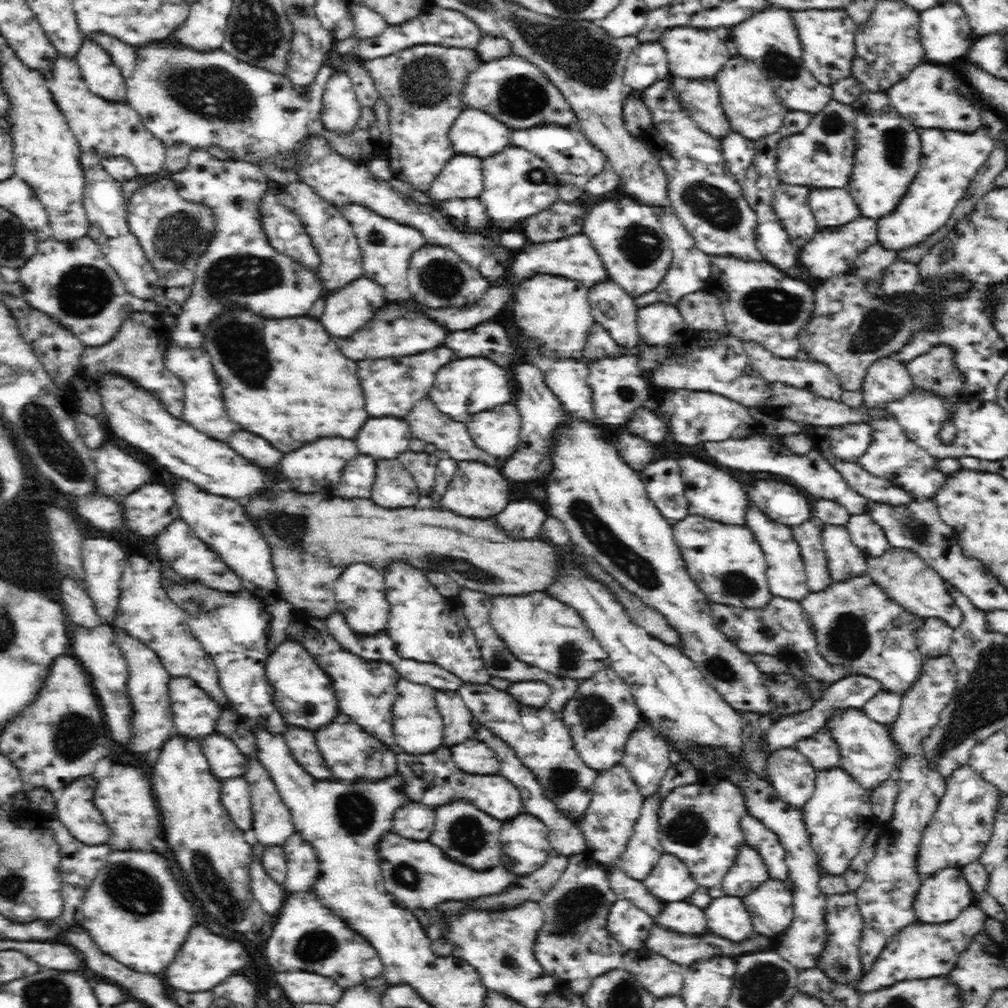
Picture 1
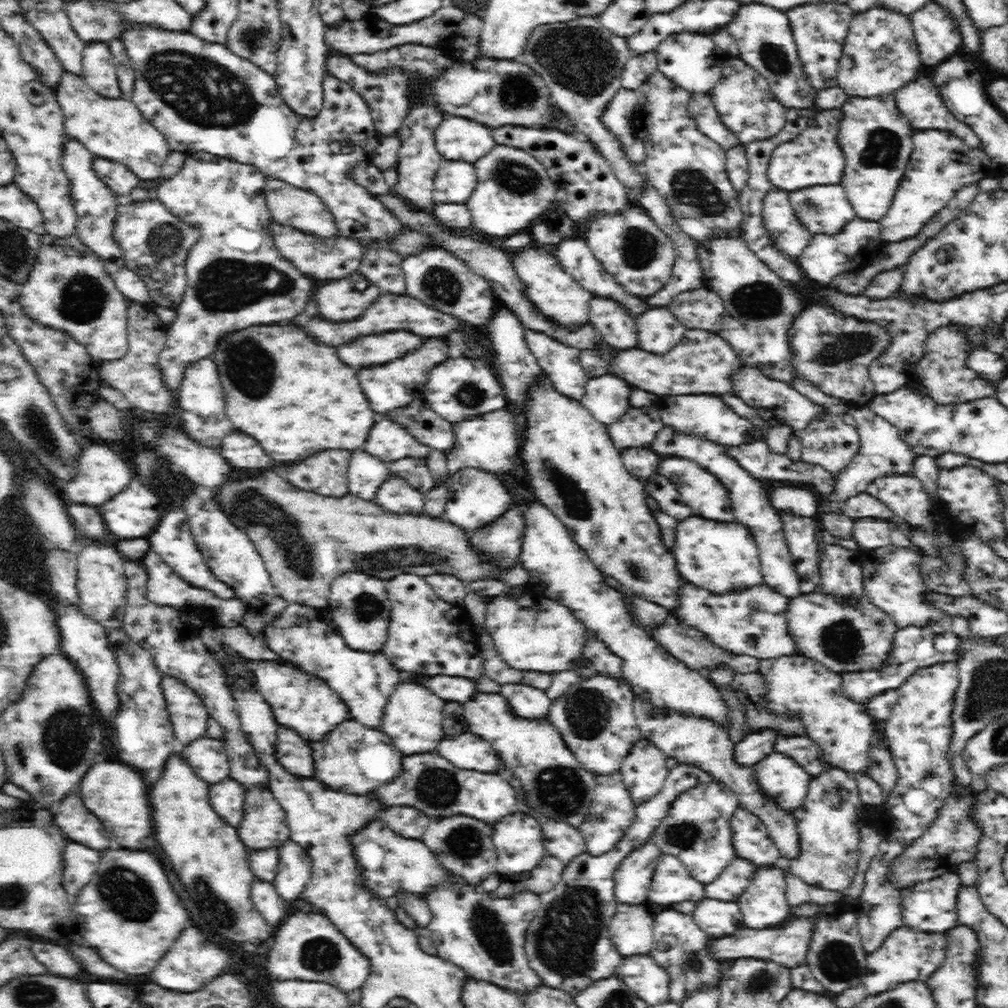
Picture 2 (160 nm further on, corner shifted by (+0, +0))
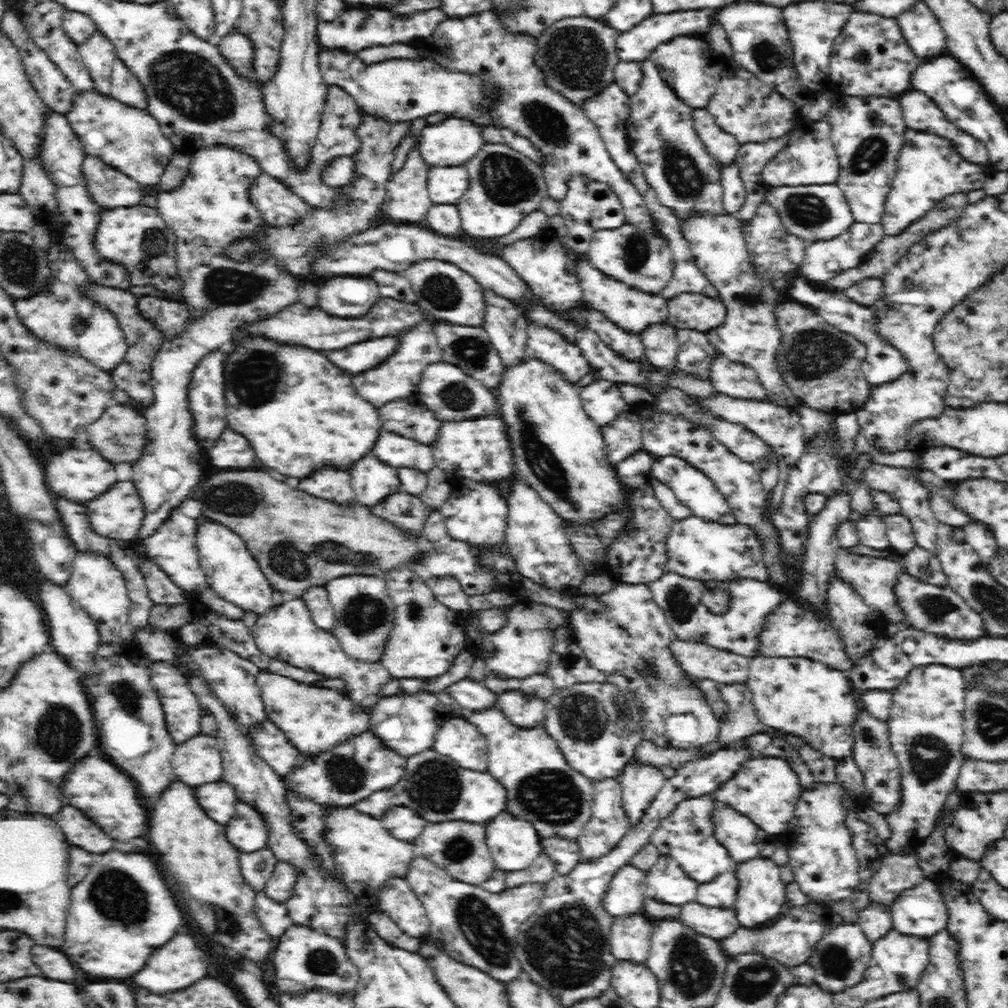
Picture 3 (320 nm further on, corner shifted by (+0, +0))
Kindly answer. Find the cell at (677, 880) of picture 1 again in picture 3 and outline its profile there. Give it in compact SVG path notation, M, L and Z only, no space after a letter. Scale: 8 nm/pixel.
M661 855L647 871L647 898L666 904L684 905L696 902L698 882L692 880L670 856Z

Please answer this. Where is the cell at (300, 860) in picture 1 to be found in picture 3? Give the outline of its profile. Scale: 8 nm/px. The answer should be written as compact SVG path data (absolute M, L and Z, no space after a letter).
M278 861L272 878L264 884L263 891L268 893L268 897L281 903L290 900L294 896L295 886L302 870L290 862Z

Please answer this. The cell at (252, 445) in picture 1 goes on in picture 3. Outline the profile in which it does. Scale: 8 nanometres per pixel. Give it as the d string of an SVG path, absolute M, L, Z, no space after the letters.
M230 428L222 432L206 452L212 464L220 468L254 468L258 464L256 452L252 450L246 436Z

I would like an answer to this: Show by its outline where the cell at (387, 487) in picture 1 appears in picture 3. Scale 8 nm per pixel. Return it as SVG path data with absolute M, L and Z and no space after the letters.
M404 491L390 493L382 499L380 504L372 507L374 515L384 517L385 520L410 531L412 535L420 535L430 512L428 505L416 495Z

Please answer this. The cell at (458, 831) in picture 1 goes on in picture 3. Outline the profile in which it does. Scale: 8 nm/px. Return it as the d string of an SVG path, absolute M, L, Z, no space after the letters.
M448 820L442 824L428 824L420 838L416 838L420 854L427 860L443 868L450 876L470 884L480 885L496 870L486 844L486 828L482 824L472 824L466 820Z

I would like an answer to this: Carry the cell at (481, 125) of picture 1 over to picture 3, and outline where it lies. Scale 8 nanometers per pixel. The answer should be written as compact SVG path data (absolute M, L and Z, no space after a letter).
M445 117L426 126L420 136L420 153L432 167L462 166L478 155L487 143L482 135L483 127L468 120Z

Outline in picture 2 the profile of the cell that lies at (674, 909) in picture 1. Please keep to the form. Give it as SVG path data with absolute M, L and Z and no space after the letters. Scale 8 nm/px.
M666 908L666 910L658 912L653 917L655 939L654 947L650 950L650 953L658 966L666 969L666 972L670 975L669 1001L681 1005L686 1000L686 993L706 985L716 985L721 975L719 970L722 962L707 958L703 952L702 948L708 942L708 936L694 922L694 915L674 910L674 908Z

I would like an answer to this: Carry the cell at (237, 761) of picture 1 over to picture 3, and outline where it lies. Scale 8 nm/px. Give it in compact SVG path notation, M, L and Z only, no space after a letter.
M202 735L187 740L186 744L177 746L171 761L174 764L173 767L176 768L174 770L175 778L188 780L188 784L192 784L192 786L201 786L208 784L208 782L218 782L218 780L223 781L223 760L216 737Z

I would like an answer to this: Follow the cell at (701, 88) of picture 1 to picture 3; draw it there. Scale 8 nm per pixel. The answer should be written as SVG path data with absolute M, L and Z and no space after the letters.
M707 107L695 108L692 111L692 122L700 140L706 144L706 149L718 163L724 166L735 160L741 147L740 142L718 123Z

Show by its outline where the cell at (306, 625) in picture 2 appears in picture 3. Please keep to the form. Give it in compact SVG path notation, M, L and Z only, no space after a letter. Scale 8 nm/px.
M302 598L284 600L269 608L263 615L259 615L256 624L252 626L252 633L258 649L268 656L287 661L296 668L315 672L321 678L340 678L346 684L345 695L368 714L382 700L382 686L393 678L380 662L350 658L332 630L320 628L314 623L310 609Z

